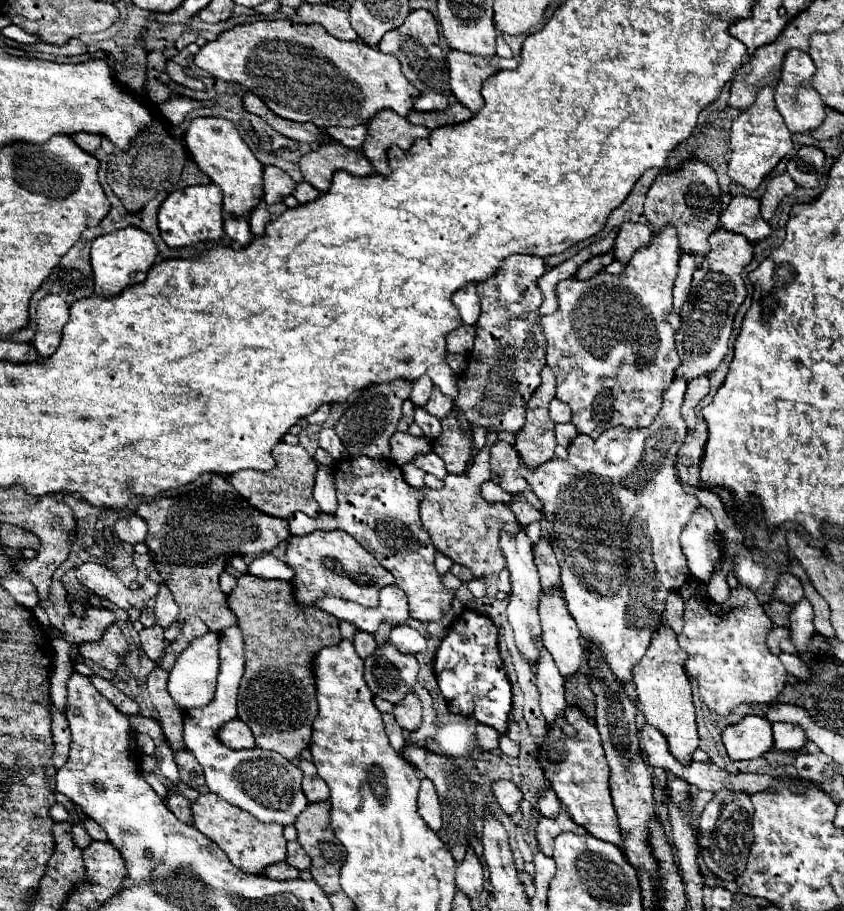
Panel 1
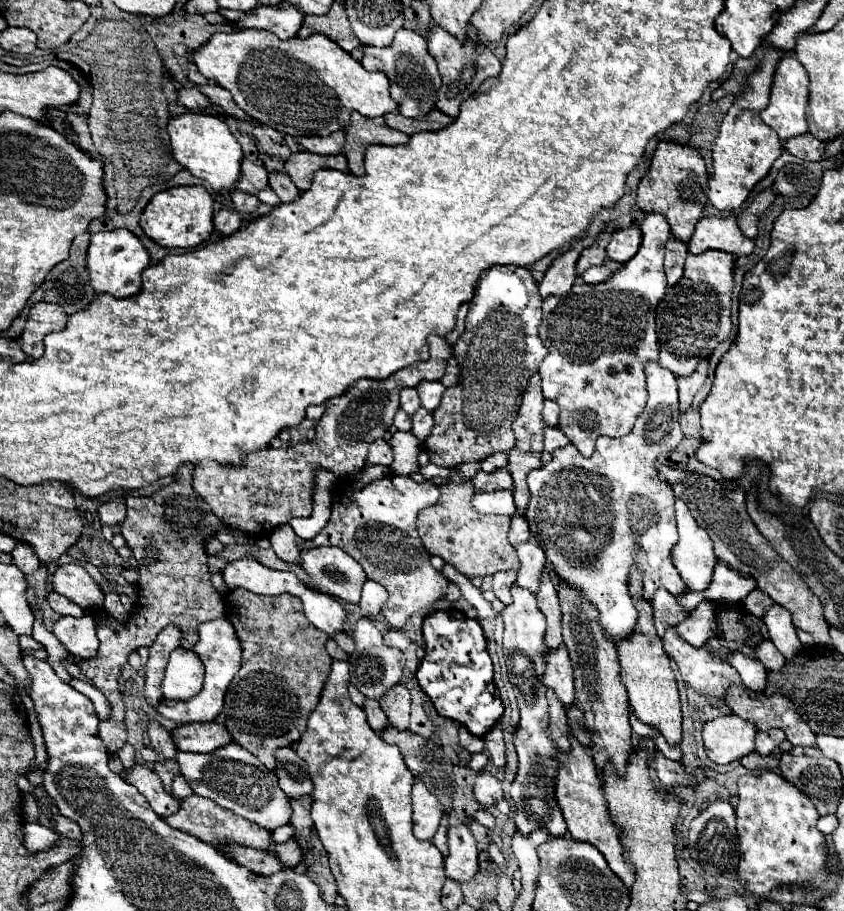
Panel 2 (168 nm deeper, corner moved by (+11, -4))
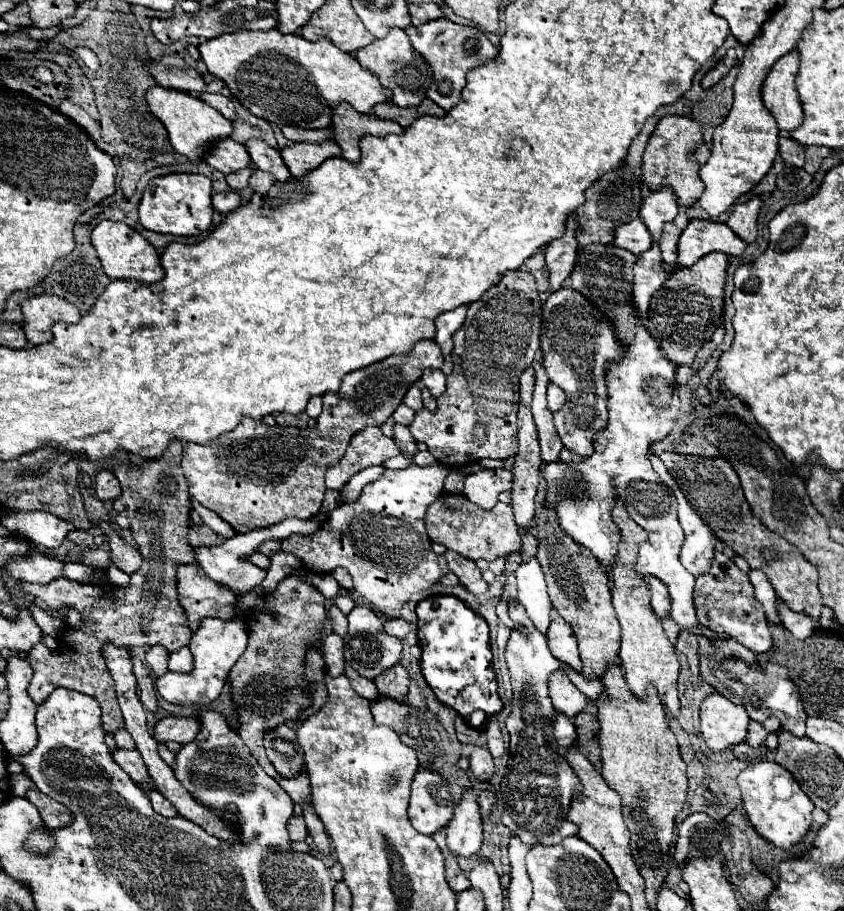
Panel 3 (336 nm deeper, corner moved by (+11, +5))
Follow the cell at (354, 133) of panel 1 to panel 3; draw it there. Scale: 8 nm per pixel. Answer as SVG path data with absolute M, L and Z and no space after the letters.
M282 127L282 133L286 139L290 141L298 141L298 143L322 143L334 137L334 129L316 129L316 131L308 131L308 129L300 129L300 127Z

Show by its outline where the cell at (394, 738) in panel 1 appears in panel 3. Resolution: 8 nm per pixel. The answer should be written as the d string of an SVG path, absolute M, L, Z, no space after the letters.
M346 665L346 675L348 675L348 679L350 679L350 683L352 683L352 687L364 697L364 699L368 699L368 701L378 701L378 691L376 691L376 685L372 683L372 681L368 681L366 677L362 677L362 675L358 675L352 667L348 667Z

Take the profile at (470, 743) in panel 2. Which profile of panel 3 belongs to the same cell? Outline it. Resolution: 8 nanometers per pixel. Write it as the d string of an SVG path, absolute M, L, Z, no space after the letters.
M460 715L456 717L456 733L458 733L458 741L460 743L472 743L472 745L478 743L478 735L480 735L478 729L468 725Z

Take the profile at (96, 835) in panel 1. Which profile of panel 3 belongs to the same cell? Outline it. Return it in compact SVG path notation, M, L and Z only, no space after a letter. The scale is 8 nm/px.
M30 787L28 793L26 793L26 799L40 811L42 815L42 821L46 823L46 827L50 829L58 829L58 827L66 827L70 825L74 819L70 815L70 811L60 805L58 801L46 797L44 793L40 793L36 787Z

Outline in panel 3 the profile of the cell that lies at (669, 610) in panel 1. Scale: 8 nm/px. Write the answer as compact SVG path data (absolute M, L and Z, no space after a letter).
M646 577L646 583L648 583L648 589L652 593L652 609L654 609L654 613L660 619L668 619L670 611L672 611L672 599L670 599L668 587L662 581L654 579L654 577Z

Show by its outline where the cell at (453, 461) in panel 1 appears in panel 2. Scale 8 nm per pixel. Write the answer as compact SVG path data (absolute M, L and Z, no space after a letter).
M492 266L476 286L466 316L466 330L452 348L458 360L458 384L446 388L442 404L432 412L434 428L422 444L430 462L454 468L464 462L482 462L496 452L514 448L512 422L520 408L528 378L538 372L548 348L538 336L542 298L528 268Z

